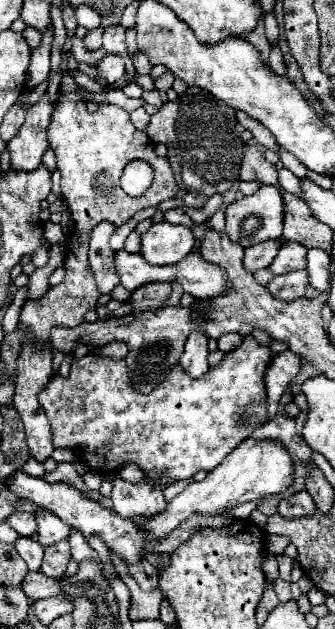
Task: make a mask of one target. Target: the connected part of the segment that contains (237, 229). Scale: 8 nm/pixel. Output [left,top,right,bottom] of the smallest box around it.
[225,186,283,248]

